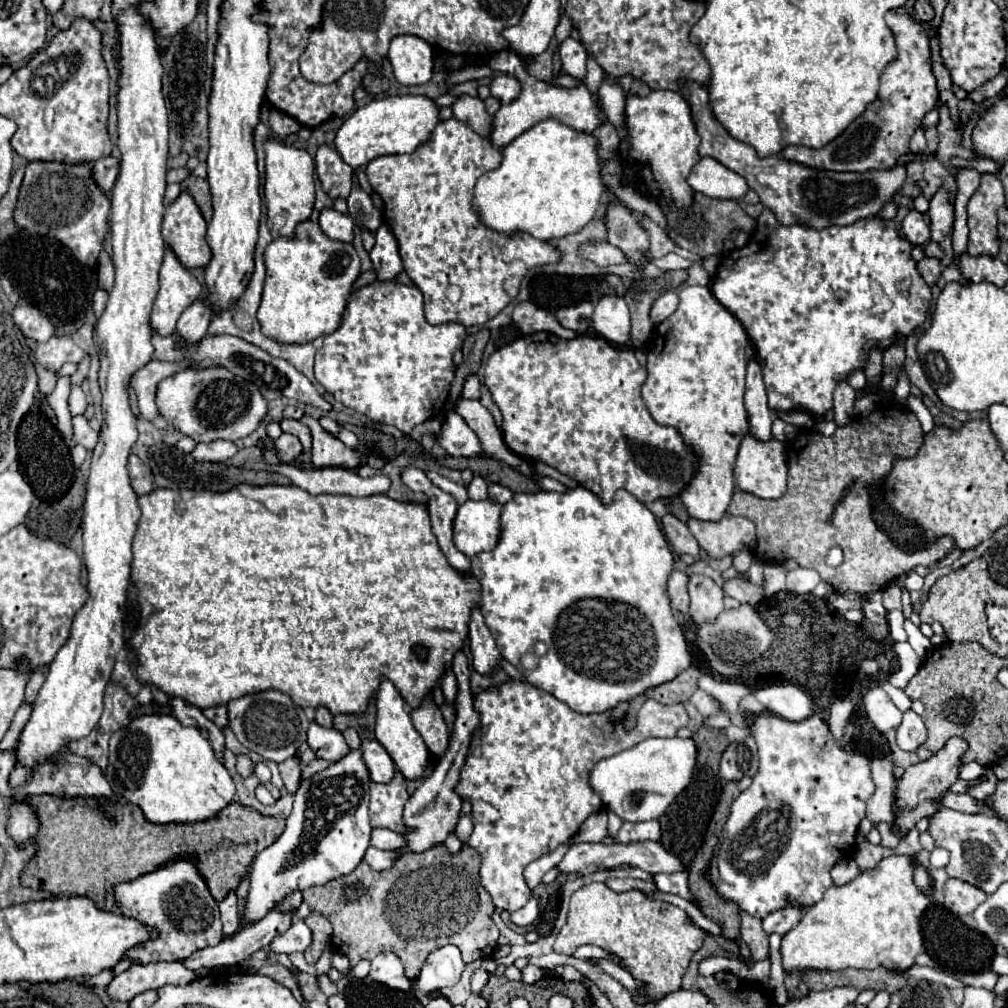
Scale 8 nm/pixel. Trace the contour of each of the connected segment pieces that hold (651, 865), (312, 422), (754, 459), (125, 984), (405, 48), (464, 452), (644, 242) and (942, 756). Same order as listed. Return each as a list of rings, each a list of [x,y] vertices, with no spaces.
[[[643,841],[643,843],[629,843],[629,845],[605,845],[605,843],[577,843],[571,845],[569,851],[565,853],[565,857],[557,863],[557,869],[561,873],[579,873],[579,875],[591,875],[597,871],[605,871],[605,869],[613,869],[613,867],[621,867],[621,865],[631,865],[631,867],[639,867],[647,873],[675,873],[675,871],[685,871],[687,867],[683,865],[683,861],[677,859],[677,855],[665,851],[665,847],[661,843],[655,841]]]
[[[303,415],[299,419],[301,423],[305,423],[311,429],[313,435],[313,453],[311,453],[311,461],[317,469],[323,467],[343,467],[343,469],[355,469],[359,465],[359,451],[353,451],[349,447],[345,447],[337,437],[333,437],[331,433],[327,433],[317,419],[313,419],[311,415]]]
[[[747,433],[737,455],[735,463],[735,483],[741,491],[747,491],[761,499],[779,499],[787,491],[787,459],[785,459],[785,445],[777,439],[769,439],[763,443],[755,439],[755,435]]]
[[[179,961],[173,963],[149,963],[133,965],[131,969],[115,975],[107,985],[107,993],[113,1001],[131,1001],[135,995],[163,985],[187,985],[197,975],[183,967]]]
[[[399,35],[391,41],[387,53],[395,79],[401,85],[421,85],[433,75],[433,49],[415,35]]]
[[[448,409],[439,435],[439,445],[453,457],[481,457],[483,449],[475,431],[453,409]]]
[[[613,197],[605,215],[607,241],[617,245],[633,265],[645,265],[643,251],[649,249],[649,235],[641,225],[641,217],[625,203]]]
[[[951,737],[933,757],[907,767],[903,777],[897,781],[897,807],[903,807],[903,805],[915,807],[925,799],[937,799],[943,791],[947,791],[959,777],[961,757],[965,751],[967,751],[967,741],[959,737]]]

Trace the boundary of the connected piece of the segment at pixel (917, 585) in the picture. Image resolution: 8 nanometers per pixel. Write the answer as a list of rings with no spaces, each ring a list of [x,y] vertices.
[[[907,571],[907,577],[905,577],[905,579],[897,577],[897,579],[891,581],[891,585],[899,585],[899,587],[905,587],[905,589],[909,589],[909,591],[921,591],[921,587],[923,587],[923,577],[919,577],[915,571]]]

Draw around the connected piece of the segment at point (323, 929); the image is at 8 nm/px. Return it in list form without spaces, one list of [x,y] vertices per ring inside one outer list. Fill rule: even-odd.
[[[311,913],[305,923],[311,927],[313,931],[313,941],[311,941],[311,947],[307,947],[305,951],[305,959],[307,963],[315,963],[321,953],[329,947],[329,941],[331,941],[331,923],[319,915],[319,913]]]

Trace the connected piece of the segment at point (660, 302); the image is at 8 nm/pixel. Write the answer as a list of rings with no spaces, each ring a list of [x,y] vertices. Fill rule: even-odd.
[[[669,291],[665,295],[661,295],[653,305],[651,305],[651,311],[649,311],[649,319],[653,323],[661,323],[665,321],[675,309],[677,309],[677,303],[679,303],[679,297],[675,291]]]

